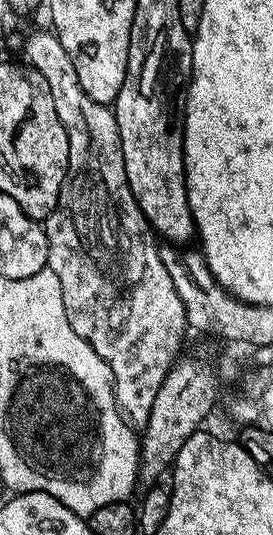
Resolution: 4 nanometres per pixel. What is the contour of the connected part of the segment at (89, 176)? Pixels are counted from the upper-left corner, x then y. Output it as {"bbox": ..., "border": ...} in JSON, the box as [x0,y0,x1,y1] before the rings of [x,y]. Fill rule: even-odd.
{"bbox":[23,29,186,429],"border":[[[45,29],[45,31],[34,32],[24,43],[24,55],[23,58],[28,66],[38,69],[38,73],[42,73],[42,77],[46,77],[46,85],[50,85],[50,94],[54,97],[54,109],[58,109],[58,117],[66,129],[66,137],[68,138],[68,164],[66,165],[66,177],[62,181],[62,189],[58,197],[58,205],[42,223],[48,238],[48,268],[58,276],[58,282],[62,285],[62,305],[66,305],[66,321],[70,321],[70,329],[74,329],[74,333],[78,333],[78,337],[86,340],[94,349],[94,353],[98,353],[98,357],[102,357],[102,361],[106,361],[106,365],[110,365],[112,388],[116,391],[116,405],[129,424],[133,428],[140,429],[150,417],[154,397],[158,397],[158,389],[162,389],[162,381],[166,377],[166,373],[181,354],[180,346],[184,343],[184,331],[186,332],[182,297],[178,297],[174,283],[170,281],[170,273],[160,257],[157,236],[149,227],[134,193],[130,193],[130,185],[126,181],[126,161],[122,161],[122,141],[118,137],[118,121],[115,110],[109,104],[94,101],[94,97],[86,97],[86,89],[82,89],[82,85],[78,85],[78,73],[74,69],[74,61],[70,61],[70,53],[66,53],[66,49],[62,49],[62,41],[58,41],[58,37],[51,30]]]}

